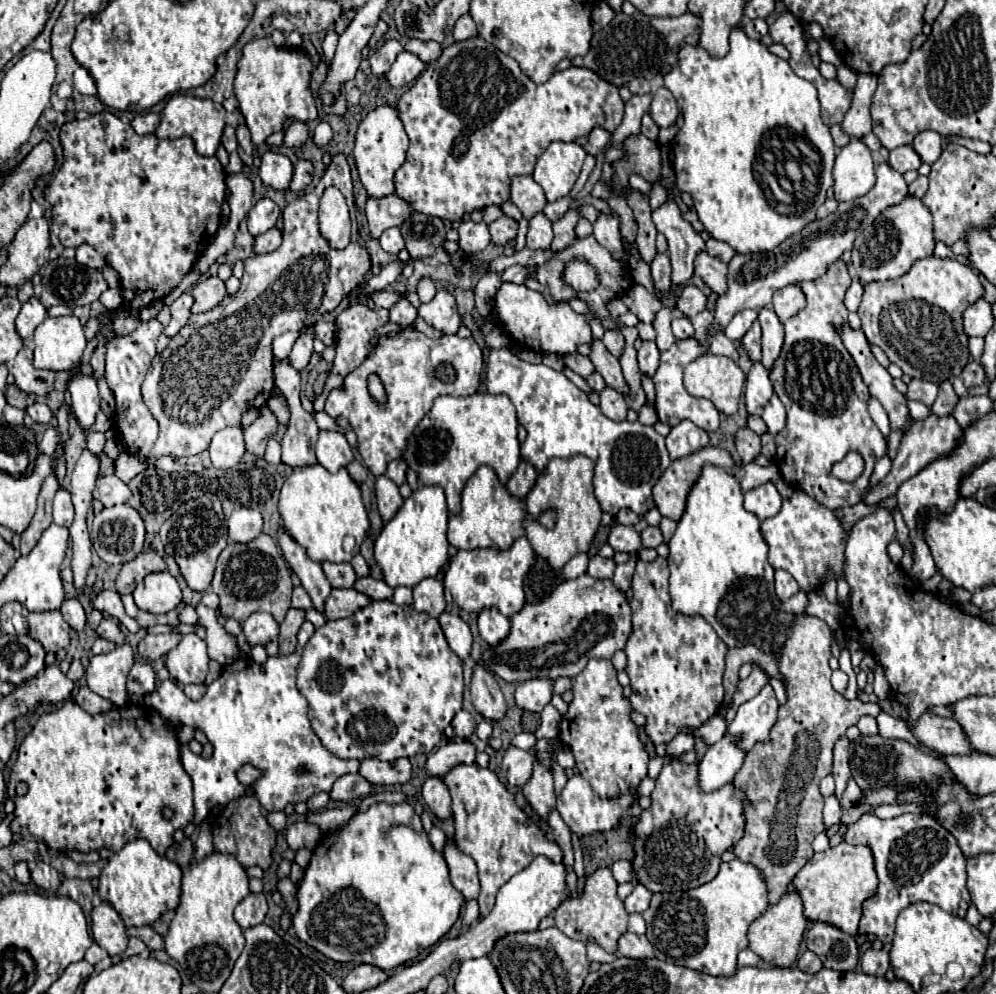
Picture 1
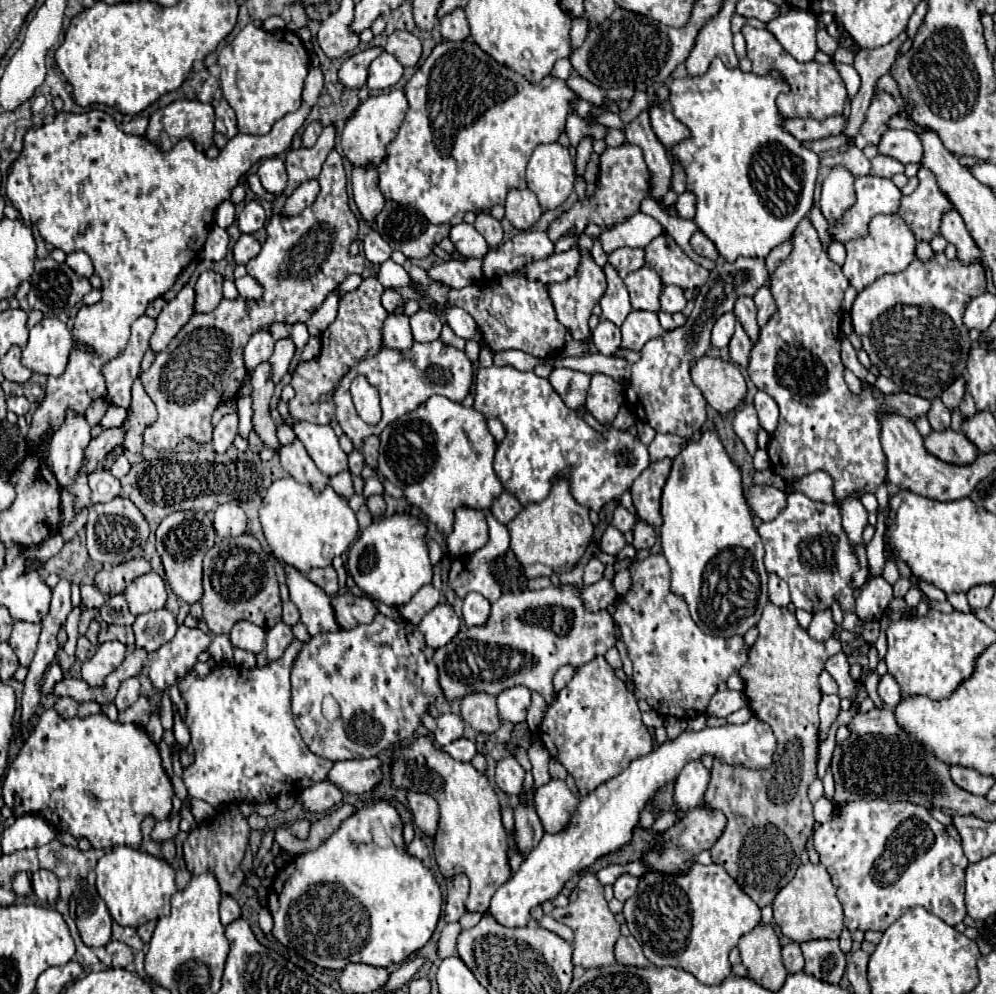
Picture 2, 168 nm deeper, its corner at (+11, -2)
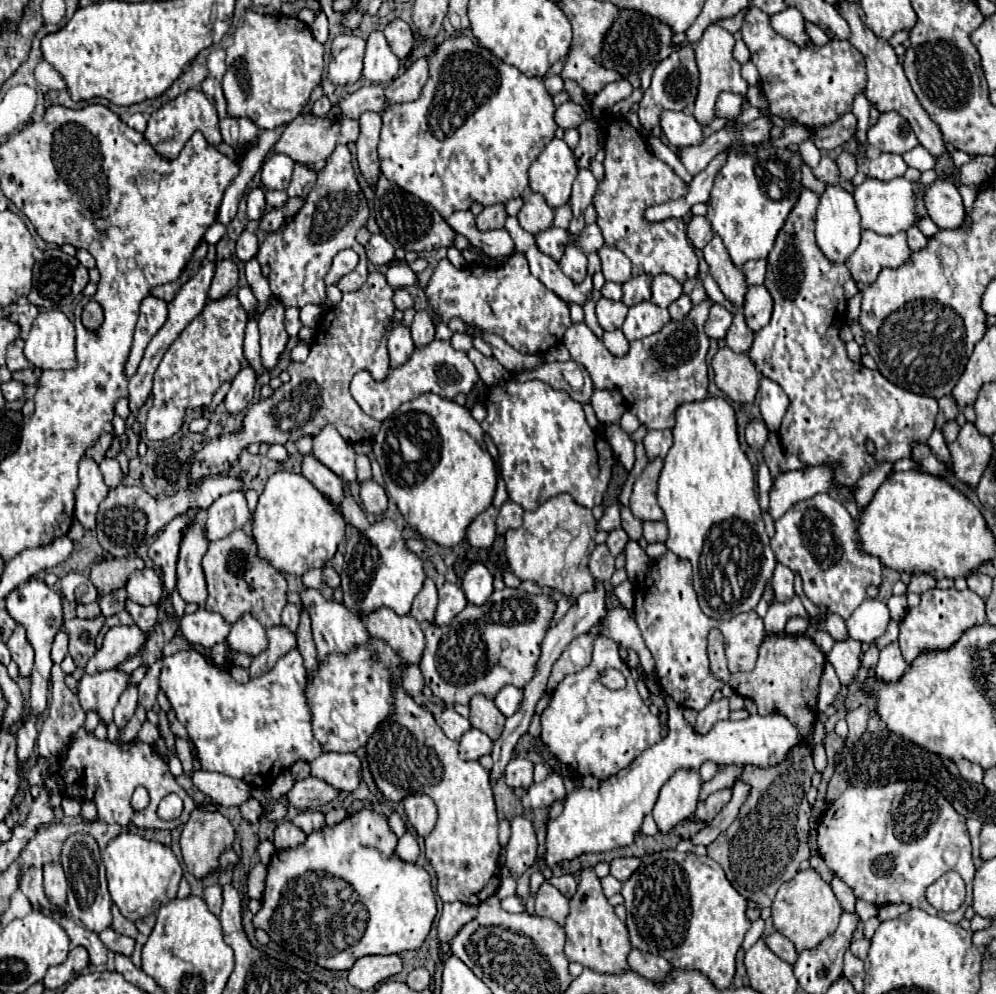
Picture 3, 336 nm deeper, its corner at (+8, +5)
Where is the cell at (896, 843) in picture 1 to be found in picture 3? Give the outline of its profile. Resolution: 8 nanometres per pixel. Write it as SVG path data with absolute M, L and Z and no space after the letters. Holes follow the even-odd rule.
M892 783L888 787L866 787L866 789L858 789L858 787L848 787L840 799L836 799L828 811L822 815L820 823L818 823L818 853L820 857L824 859L824 863L852 889L852 893L856 895L856 899L862 899L866 903L872 903L876 907L884 907L884 905L900 905L900 903L906 903L910 907L918 907L918 909L924 909L926 913L930 915L938 915L938 917L944 917L946 921L950 923L958 923L962 917L964 917L964 911L966 907L972 903L972 877L974 877L974 863L972 863L972 847L970 847L970 837L968 837L968 829L966 829L966 819L954 811L954 807L934 789L934 787L922 787L922 785L916 785L916 783ZM948 871L958 871L960 877L964 879L966 883L966 901L962 903L962 909L954 911L954 913L940 913L938 909L934 909L928 901L926 901L926 889L938 881L944 873Z

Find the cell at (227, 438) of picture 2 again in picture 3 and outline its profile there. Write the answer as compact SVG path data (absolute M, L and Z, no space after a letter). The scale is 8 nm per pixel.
M250 367L242 369L234 381L232 381L232 387L224 399L224 405L226 405L226 411L230 415L238 415L242 413L250 401L252 401L252 393L254 393L254 383L256 383L256 377L254 377L254 371Z

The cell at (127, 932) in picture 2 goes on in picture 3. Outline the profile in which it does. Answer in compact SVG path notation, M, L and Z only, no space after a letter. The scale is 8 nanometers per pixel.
M116 905L112 907L112 915L114 915L114 919L112 919L112 929L114 929L116 933L120 933L120 935L128 935L128 937L136 939L136 935L138 935L136 925L134 925L132 921L128 921L126 917L122 917L122 913L118 911Z

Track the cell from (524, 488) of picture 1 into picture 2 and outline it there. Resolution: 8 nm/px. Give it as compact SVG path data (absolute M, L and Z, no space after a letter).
M503 492L495 502L493 502L493 506L491 506L491 512L493 512L493 516L501 522L501 524L509 524L519 512L521 512L521 504L519 504L519 500L513 496L513 494L509 494L509 492Z

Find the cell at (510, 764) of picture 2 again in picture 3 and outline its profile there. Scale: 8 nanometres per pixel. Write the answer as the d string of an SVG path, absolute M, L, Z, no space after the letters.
M512 757L504 771L506 785L514 787L514 789L530 787L532 785L532 769L534 769L532 761L528 761L524 757Z

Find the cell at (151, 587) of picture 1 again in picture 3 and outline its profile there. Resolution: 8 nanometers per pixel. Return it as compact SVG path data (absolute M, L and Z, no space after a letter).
M154 569L134 571L126 583L128 599L140 605L158 605L162 599L162 579Z

